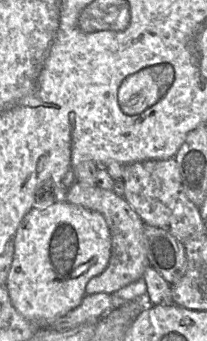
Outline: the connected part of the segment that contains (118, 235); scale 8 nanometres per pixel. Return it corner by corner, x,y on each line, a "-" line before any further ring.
75,182
67,190
66,201
103,215
111,235
111,257
109,263
101,274
92,277
88,281
85,289
86,294
112,294
143,278
145,269
150,265
144,238
145,223
127,200
118,196
113,190
105,190
97,186
87,186
80,182

